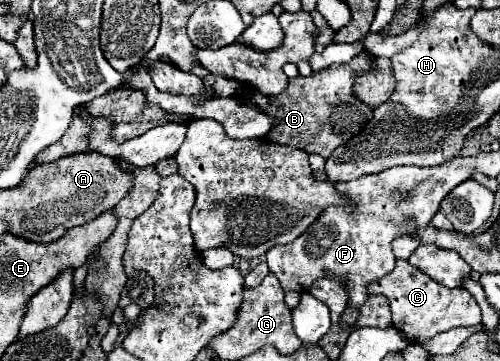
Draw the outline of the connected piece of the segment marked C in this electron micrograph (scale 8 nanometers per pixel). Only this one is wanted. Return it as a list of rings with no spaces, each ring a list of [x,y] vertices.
[[[397,260],[395,270],[373,282],[369,286],[369,294],[383,294],[389,298],[393,312],[393,326],[401,330],[409,340],[423,342],[441,332],[447,332],[457,326],[475,326],[481,324],[481,308],[475,298],[465,288],[445,288],[419,272],[407,260]]]

